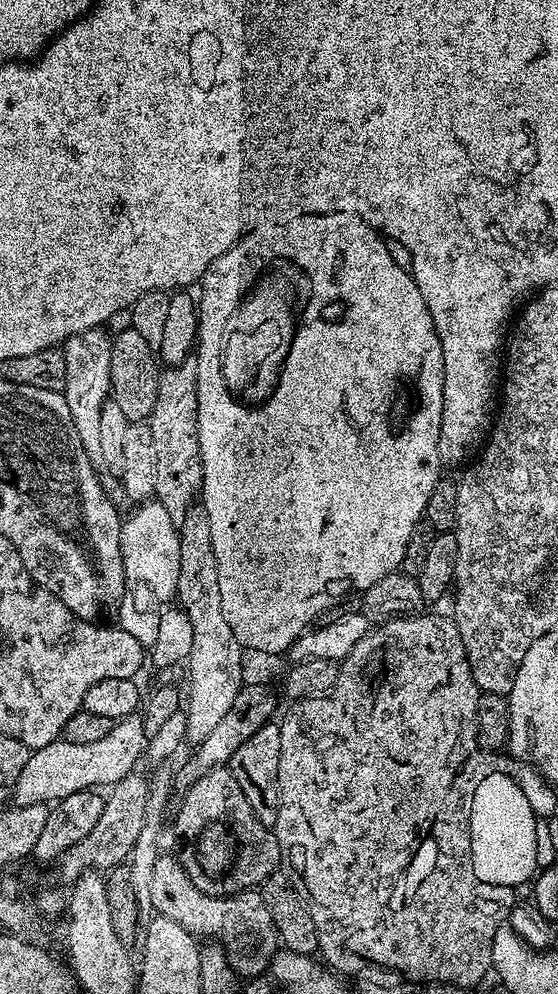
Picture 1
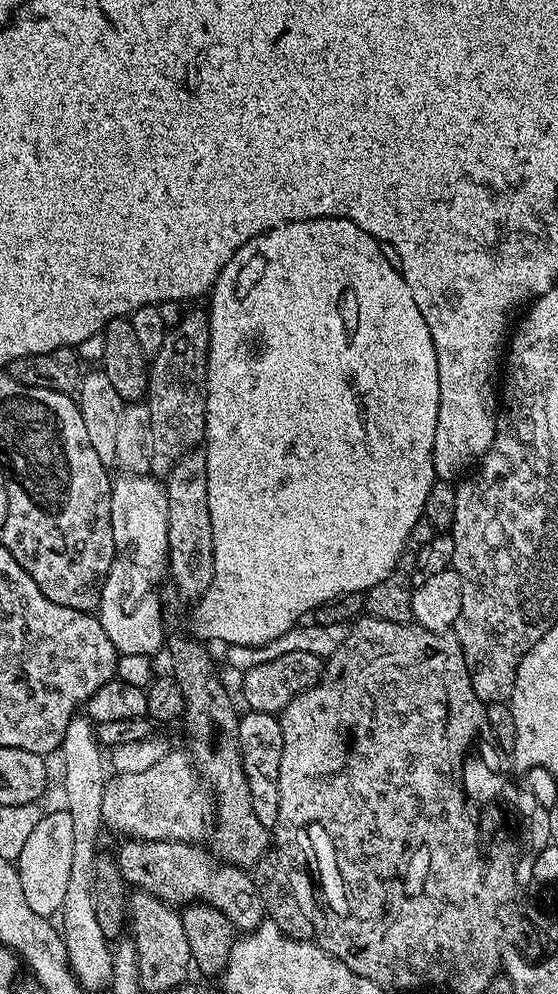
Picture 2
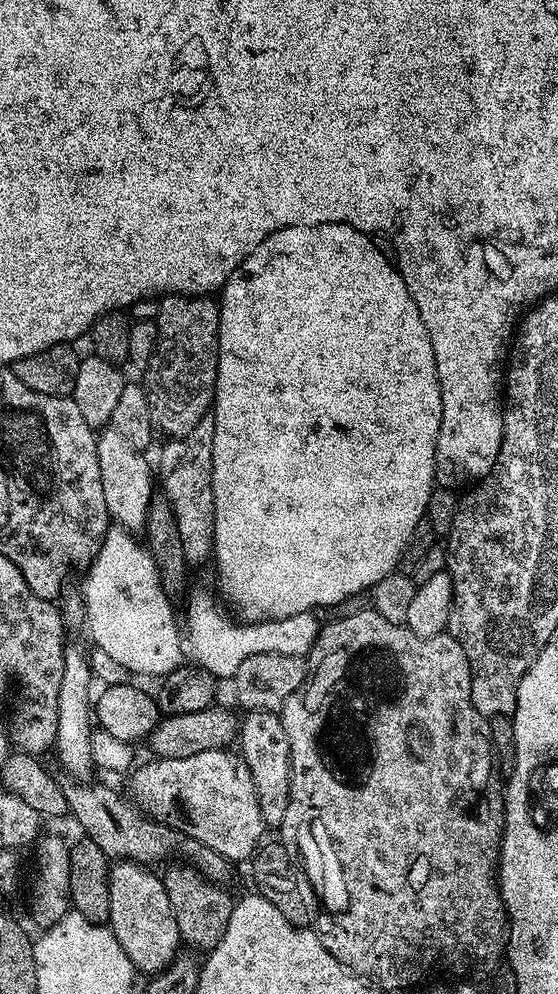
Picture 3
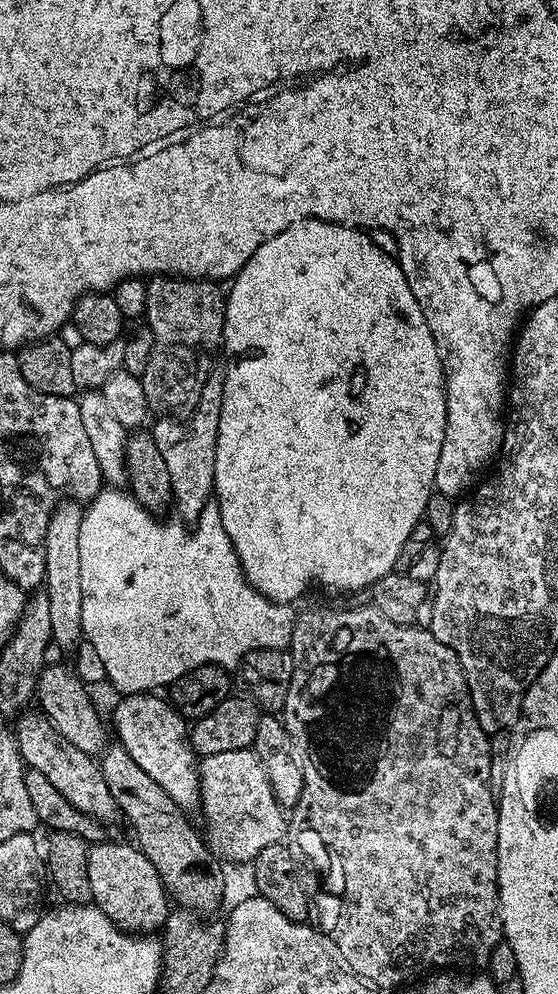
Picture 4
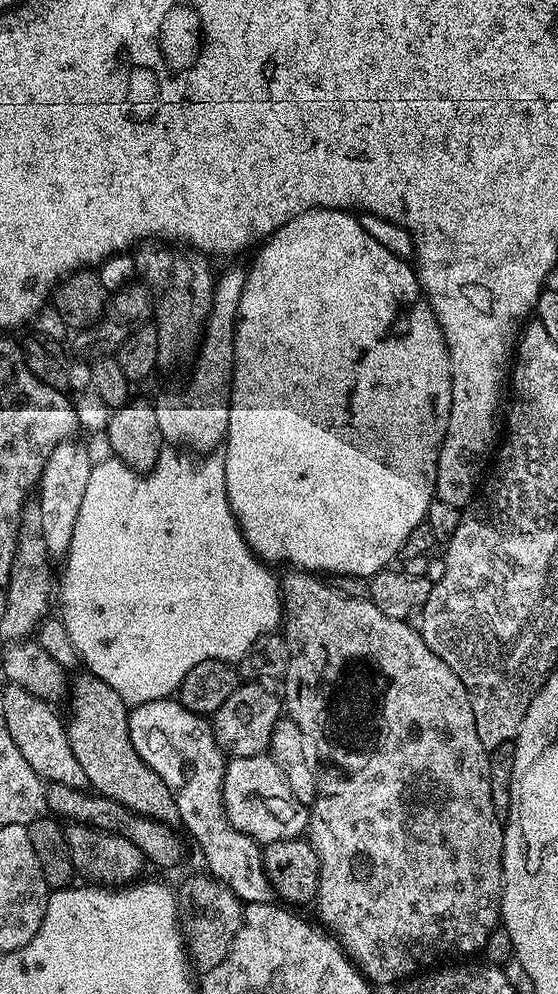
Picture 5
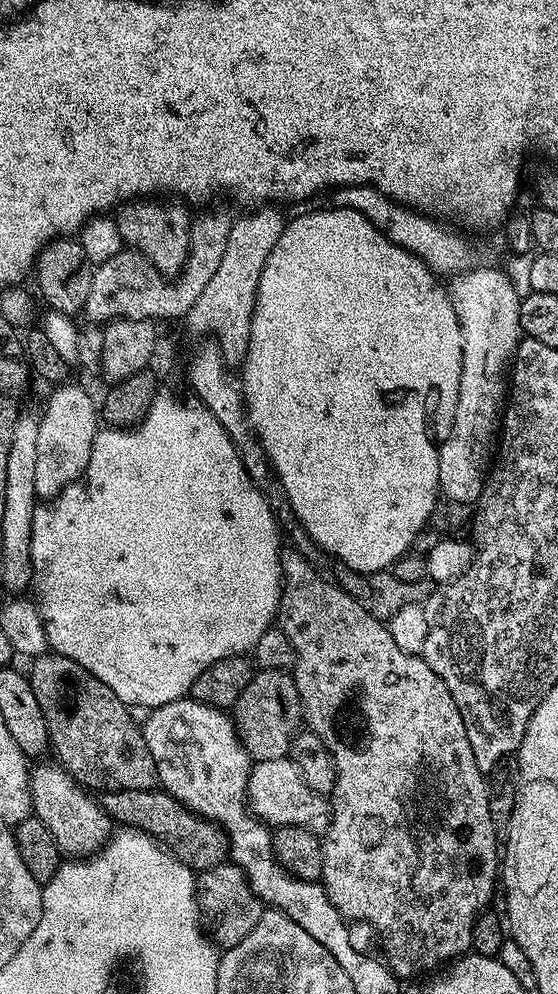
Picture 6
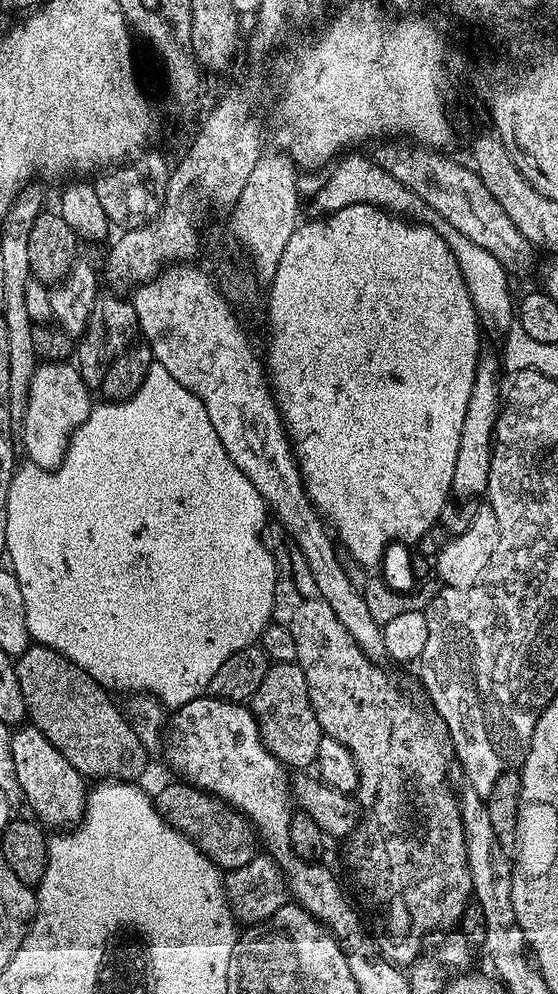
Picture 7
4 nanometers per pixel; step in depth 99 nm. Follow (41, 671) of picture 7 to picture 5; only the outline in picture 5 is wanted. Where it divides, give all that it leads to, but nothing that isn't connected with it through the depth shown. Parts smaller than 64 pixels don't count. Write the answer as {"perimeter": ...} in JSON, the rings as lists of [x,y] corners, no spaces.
{"perimeter":[[[87,670],[80,673],[81,676],[77,680],[75,677],[70,684],[66,731],[70,750],[74,750],[74,758],[78,758],[78,766],[82,766],[82,774],[88,779],[88,788],[114,802],[122,802],[122,806],[146,818],[169,826],[179,825],[180,815],[178,806],[174,806],[174,794],[170,794],[166,782],[142,762],[138,750],[134,750],[134,742],[130,742],[129,705],[113,688],[106,686],[102,678]]]}

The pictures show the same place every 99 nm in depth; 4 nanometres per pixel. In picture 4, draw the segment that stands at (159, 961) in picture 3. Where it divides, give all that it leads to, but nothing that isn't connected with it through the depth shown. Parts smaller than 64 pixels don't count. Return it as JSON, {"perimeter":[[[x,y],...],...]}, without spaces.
{"perimeter":[[[105,838],[101,844],[90,844],[86,858],[86,871],[90,873],[91,903],[100,908],[102,914],[106,914],[106,918],[110,918],[124,931],[133,934],[140,934],[145,930],[163,929],[170,911],[170,894],[164,888],[158,870],[154,870],[154,862],[150,862],[150,858],[146,858],[146,854],[142,854],[135,843],[119,844],[112,838]]]}

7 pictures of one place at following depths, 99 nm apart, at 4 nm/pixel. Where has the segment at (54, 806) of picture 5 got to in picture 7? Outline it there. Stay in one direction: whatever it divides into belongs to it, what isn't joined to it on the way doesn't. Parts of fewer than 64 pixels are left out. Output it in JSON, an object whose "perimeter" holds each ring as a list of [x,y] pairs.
{"perimeter":[[[190,783],[168,784],[160,793],[155,793],[154,803],[158,811],[164,816],[164,821],[174,830],[178,830],[190,843],[196,844],[202,854],[209,856],[221,870],[231,870],[238,866],[246,866],[258,855],[258,833],[251,822],[238,810],[234,810],[225,800],[219,800],[217,796],[196,788]]]}

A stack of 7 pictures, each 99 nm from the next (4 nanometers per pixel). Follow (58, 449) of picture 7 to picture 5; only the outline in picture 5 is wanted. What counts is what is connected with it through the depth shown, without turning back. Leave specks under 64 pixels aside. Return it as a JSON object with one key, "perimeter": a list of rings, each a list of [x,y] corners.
{"perimeter":[[[69,438],[60,441],[60,444],[50,454],[46,466],[40,475],[38,485],[38,501],[42,510],[42,531],[46,538],[46,546],[52,558],[60,558],[67,553],[70,538],[74,536],[74,522],[78,522],[78,510],[82,507],[82,498],[86,494],[86,486],[90,482],[93,457],[88,457],[88,452],[80,444],[75,444],[75,439]]]}

